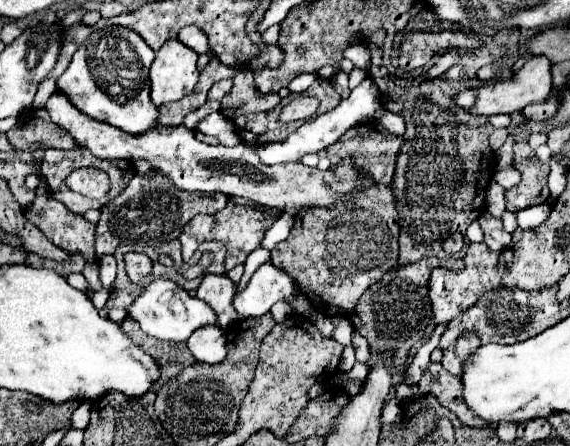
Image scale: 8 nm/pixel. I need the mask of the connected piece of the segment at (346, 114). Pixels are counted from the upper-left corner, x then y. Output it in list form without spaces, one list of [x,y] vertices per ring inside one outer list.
[[[366,77],[356,89],[350,91],[350,97],[340,101],[336,109],[318,115],[316,119],[306,121],[304,125],[300,125],[286,141],[280,143],[266,143],[262,147],[258,147],[258,155],[262,159],[262,163],[268,163],[269,166],[276,165],[276,163],[286,163],[286,161],[298,161],[302,159],[306,153],[318,153],[322,149],[326,149],[328,145],[336,143],[338,137],[342,137],[350,127],[358,127],[370,119],[374,119],[376,109],[380,109],[380,97],[378,97],[378,87],[374,85],[374,81],[370,77]]]

